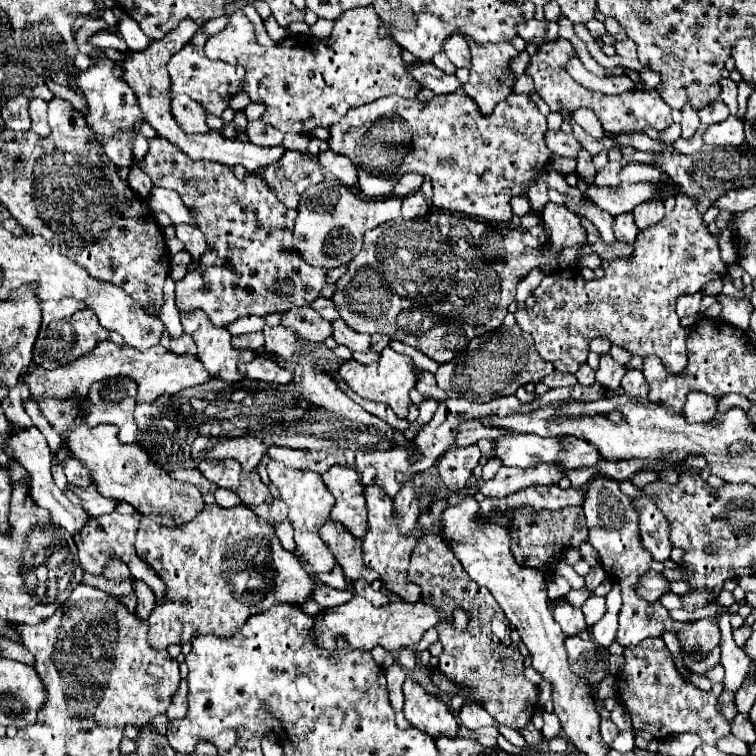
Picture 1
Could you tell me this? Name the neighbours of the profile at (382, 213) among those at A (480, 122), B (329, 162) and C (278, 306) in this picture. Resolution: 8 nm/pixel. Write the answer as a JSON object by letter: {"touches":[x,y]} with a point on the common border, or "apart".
{"A":{"touches":[374,199]},"B":{"touches":[338,182]},"C":{"touches":[296,251]}}

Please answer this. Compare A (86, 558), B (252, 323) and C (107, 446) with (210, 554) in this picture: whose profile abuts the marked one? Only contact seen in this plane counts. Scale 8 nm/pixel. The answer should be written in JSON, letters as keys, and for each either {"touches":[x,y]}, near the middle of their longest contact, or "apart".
{"A":{"touches":[147,563]},"B":"apart","C":{"touches":[171,526]}}

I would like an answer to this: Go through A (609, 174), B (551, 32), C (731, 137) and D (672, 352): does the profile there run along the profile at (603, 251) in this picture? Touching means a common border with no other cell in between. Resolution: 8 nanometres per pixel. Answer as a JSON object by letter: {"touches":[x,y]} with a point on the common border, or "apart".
{"A":"apart","B":"apart","C":"apart","D":{"touches":[620,258]}}

